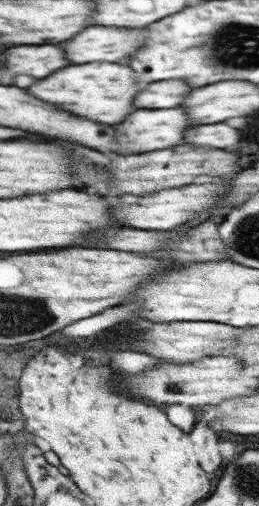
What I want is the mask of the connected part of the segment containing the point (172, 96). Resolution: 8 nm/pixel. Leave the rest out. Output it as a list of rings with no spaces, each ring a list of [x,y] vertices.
[[[154,82],[138,92],[134,98],[136,108],[176,108],[184,96],[190,92],[190,86],[184,82]]]

